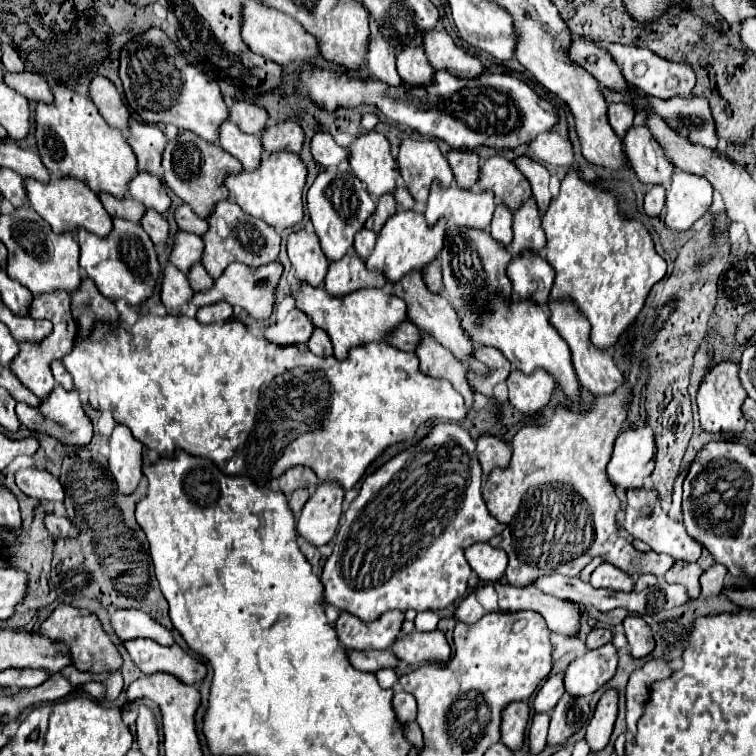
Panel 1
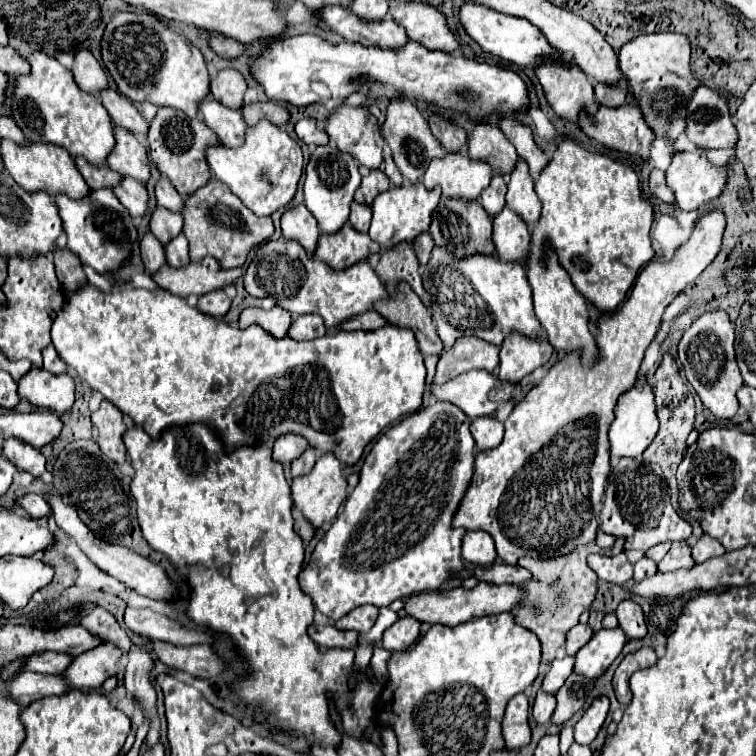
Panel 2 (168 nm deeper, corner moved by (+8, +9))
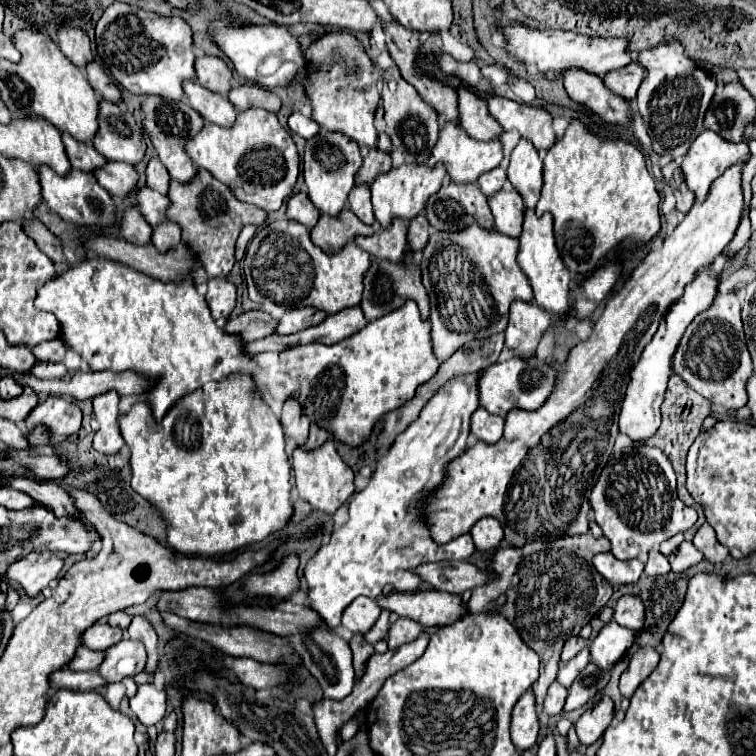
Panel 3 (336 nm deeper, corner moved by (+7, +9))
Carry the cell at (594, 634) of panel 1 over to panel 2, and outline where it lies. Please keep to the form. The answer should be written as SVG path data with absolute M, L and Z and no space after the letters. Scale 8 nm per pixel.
M578 624L574 626L570 632L568 632L568 638L566 638L566 652L570 656L574 656L590 638L592 638L592 628L590 624Z

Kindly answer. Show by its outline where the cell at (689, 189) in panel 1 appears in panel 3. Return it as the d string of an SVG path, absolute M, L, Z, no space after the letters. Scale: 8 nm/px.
M705 130L689 148L681 162L689 190L695 192L697 202L705 200L715 178L729 166L749 160L749 146L745 142L729 142L713 130Z

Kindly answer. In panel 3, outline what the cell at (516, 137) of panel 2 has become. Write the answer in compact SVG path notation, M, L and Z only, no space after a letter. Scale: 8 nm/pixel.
M489 96L487 106L493 118L505 130L517 128L523 138L529 138L537 144L537 150L543 152L553 146L555 142L553 118L545 108L519 104L509 98L501 98L501 96Z

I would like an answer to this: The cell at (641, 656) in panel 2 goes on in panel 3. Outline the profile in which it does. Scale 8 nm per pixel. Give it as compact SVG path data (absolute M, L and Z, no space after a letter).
M645 646L645 648L639 648L631 662L629 662L629 668L621 674L621 682L619 682L619 690L625 698L631 698L633 692L637 690L637 686L657 668L659 660L657 660L657 652L655 648L651 646Z

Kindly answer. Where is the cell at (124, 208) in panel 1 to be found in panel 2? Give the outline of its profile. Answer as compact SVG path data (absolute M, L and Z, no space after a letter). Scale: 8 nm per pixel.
M78 158L76 166L78 166L80 174L84 176L86 184L90 186L90 190L100 190L100 188L114 190L116 186L122 184L122 176L116 174L114 170L110 170L108 166L88 166L88 162L84 162L84 158Z

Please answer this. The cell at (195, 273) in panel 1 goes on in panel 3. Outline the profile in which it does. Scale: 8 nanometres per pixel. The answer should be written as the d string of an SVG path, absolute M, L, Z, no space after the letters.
M163 220L153 228L151 242L157 250L169 250L169 246L177 246L181 242L181 228L171 220Z

